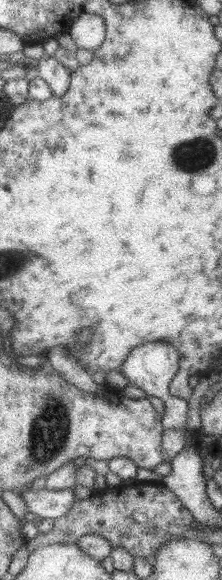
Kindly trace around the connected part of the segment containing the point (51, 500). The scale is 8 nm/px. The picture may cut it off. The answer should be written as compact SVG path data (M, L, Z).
M45 488L39 491L24 490L20 492L20 497L22 501L26 501L28 511L41 520L55 520L66 515L78 500L71 490L52 491Z

